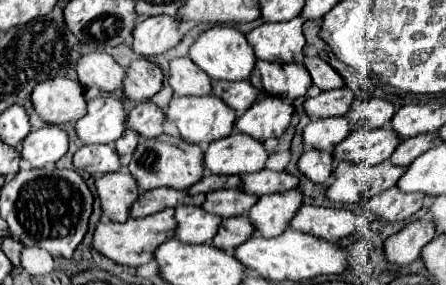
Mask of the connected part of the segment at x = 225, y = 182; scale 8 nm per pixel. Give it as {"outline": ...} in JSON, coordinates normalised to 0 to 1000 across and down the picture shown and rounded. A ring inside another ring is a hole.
{"outline":[[[462,611],[444,646],[435,646],[422,674],[448,681],[448,674],[475,674],[498,660],[538,660],[543,632],[538,618],[493,618],[493,611]]]}

